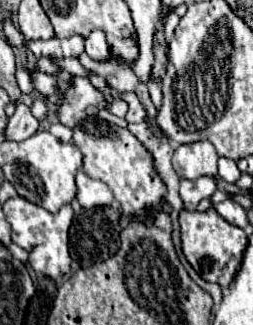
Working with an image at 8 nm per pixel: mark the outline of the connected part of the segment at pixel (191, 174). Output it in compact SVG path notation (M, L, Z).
M193 142L179 146L173 154L173 168L181 178L197 180L201 176L215 176L217 174L217 152L211 142Z

